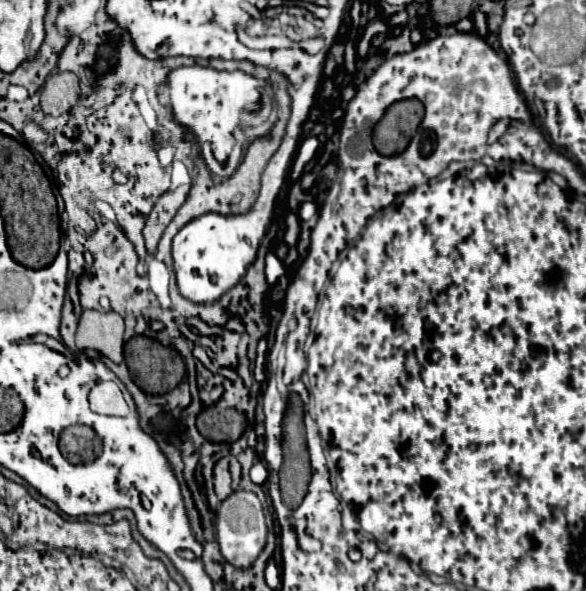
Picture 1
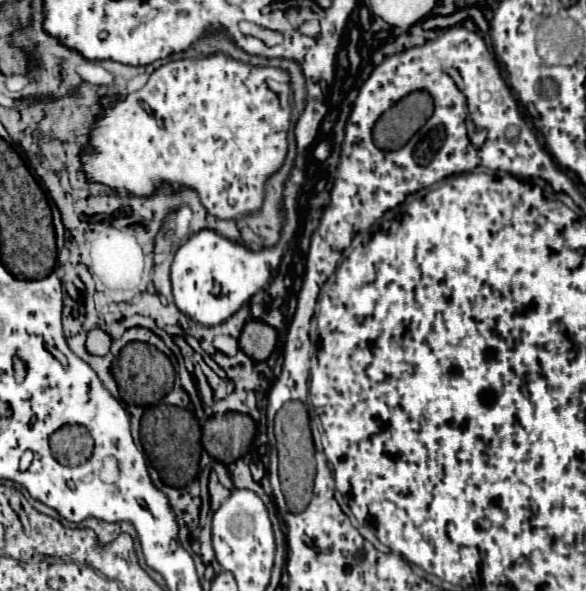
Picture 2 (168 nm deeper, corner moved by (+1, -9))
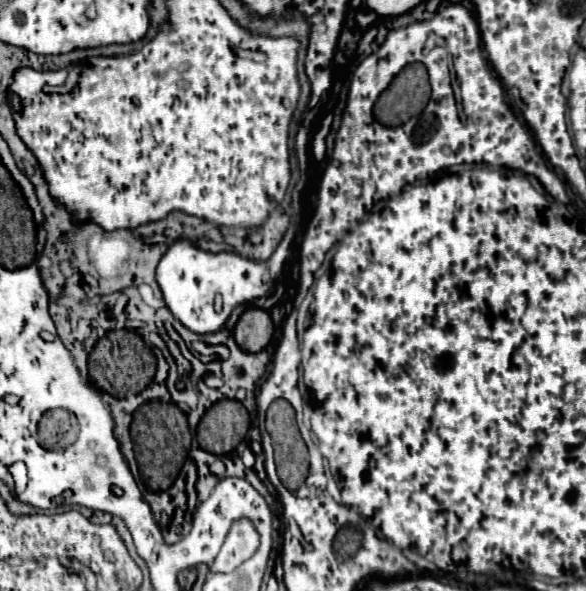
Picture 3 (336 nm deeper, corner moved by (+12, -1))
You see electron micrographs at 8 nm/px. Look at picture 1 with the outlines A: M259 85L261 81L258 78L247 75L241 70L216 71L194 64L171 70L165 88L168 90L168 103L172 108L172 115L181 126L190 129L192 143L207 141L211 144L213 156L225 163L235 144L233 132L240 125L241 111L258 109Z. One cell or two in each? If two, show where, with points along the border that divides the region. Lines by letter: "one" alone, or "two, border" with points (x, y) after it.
A: one

